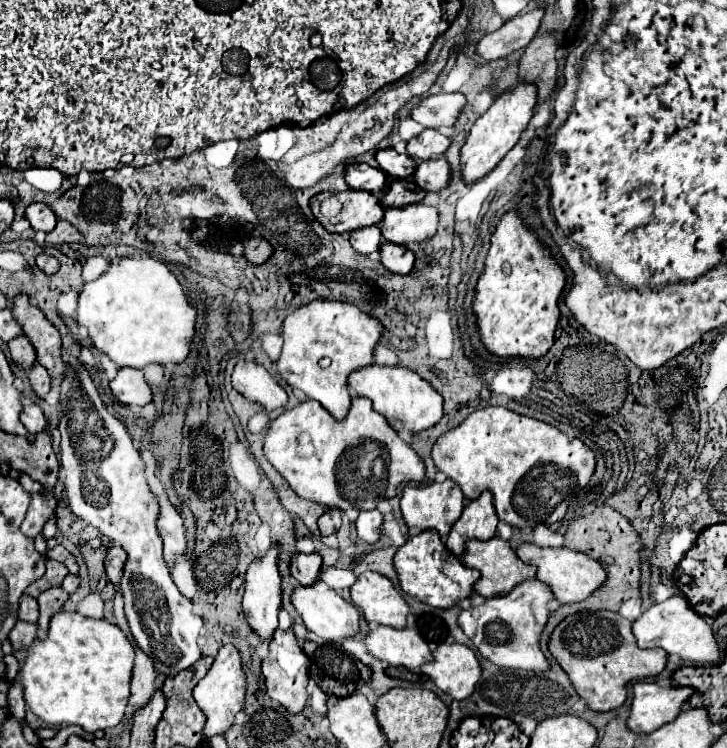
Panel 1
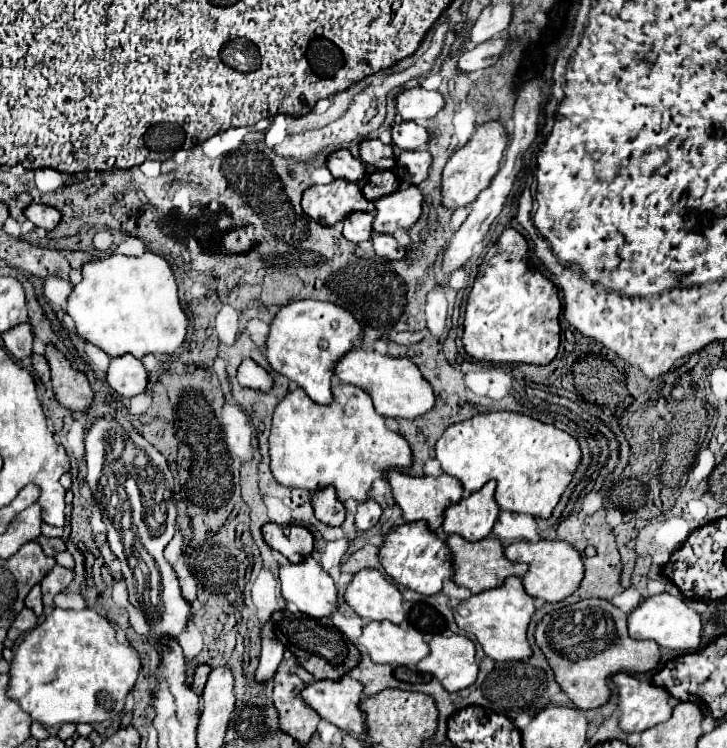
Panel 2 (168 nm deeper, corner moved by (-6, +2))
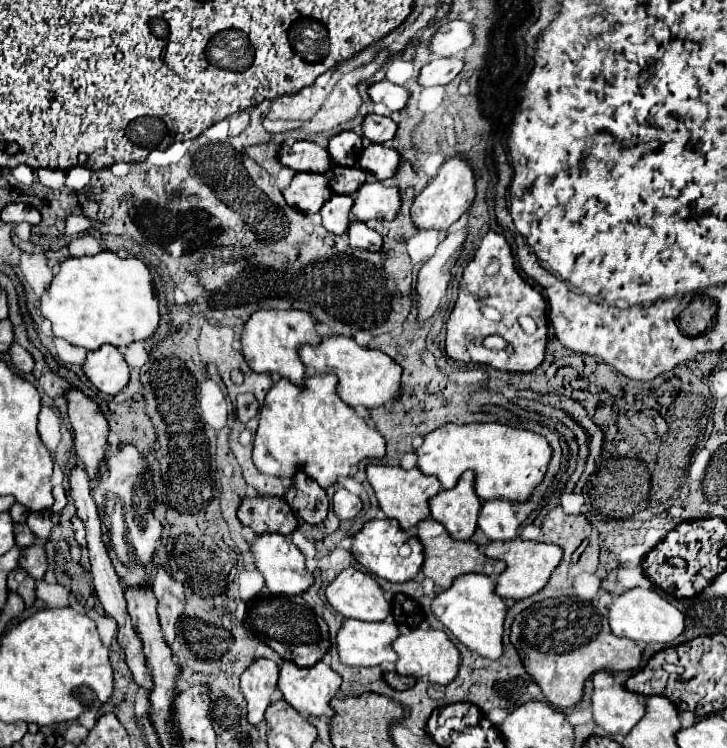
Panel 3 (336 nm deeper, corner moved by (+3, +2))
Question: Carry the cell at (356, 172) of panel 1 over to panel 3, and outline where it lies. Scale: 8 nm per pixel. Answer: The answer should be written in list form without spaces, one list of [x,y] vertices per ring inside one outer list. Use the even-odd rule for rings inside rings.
[[[295,141],[293,145],[281,145],[279,163],[293,171],[311,171],[311,173],[327,173],[331,169],[331,159],[327,149],[311,143],[311,141]]]

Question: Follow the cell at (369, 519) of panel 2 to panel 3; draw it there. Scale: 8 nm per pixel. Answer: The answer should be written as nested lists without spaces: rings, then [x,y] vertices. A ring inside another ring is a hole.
[[[339,489],[333,495],[333,511],[339,519],[353,519],[361,511],[363,503],[357,495],[349,493],[347,489]]]

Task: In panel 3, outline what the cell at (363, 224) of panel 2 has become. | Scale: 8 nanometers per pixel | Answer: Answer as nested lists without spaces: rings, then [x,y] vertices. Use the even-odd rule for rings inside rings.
[[[333,193],[333,197],[329,197],[329,203],[325,203],[325,207],[321,207],[321,211],[319,211],[321,225],[335,235],[345,233],[345,229],[349,225],[351,207],[353,207],[353,199],[349,195]]]

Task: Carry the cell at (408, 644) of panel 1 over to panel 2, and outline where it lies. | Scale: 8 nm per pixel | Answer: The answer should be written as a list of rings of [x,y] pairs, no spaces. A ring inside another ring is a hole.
[[[372,621],[362,629],[358,643],[366,647],[374,663],[388,663],[394,668],[404,666],[414,671],[418,662],[430,653],[426,637],[408,621],[402,625]]]

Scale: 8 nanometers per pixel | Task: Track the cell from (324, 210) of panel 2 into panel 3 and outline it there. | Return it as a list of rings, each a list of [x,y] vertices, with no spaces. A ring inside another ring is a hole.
[[[295,173],[291,185],[283,189],[285,201],[303,211],[303,213],[317,213],[321,205],[329,199],[329,183],[327,175],[319,173]]]

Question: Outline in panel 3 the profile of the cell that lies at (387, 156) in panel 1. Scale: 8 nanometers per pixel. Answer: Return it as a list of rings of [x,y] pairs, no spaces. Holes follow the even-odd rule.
[[[341,131],[333,135],[327,145],[331,163],[341,167],[353,167],[361,149],[363,149],[363,139],[353,131]]]

